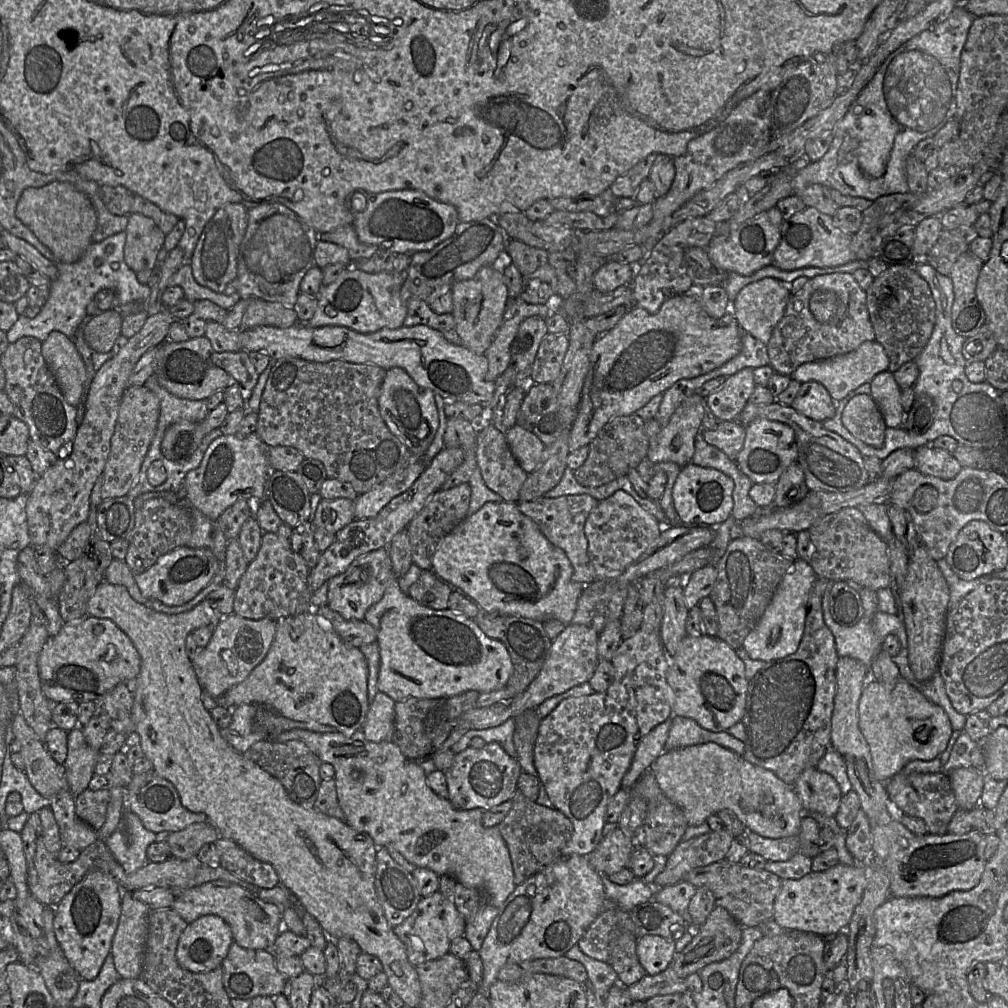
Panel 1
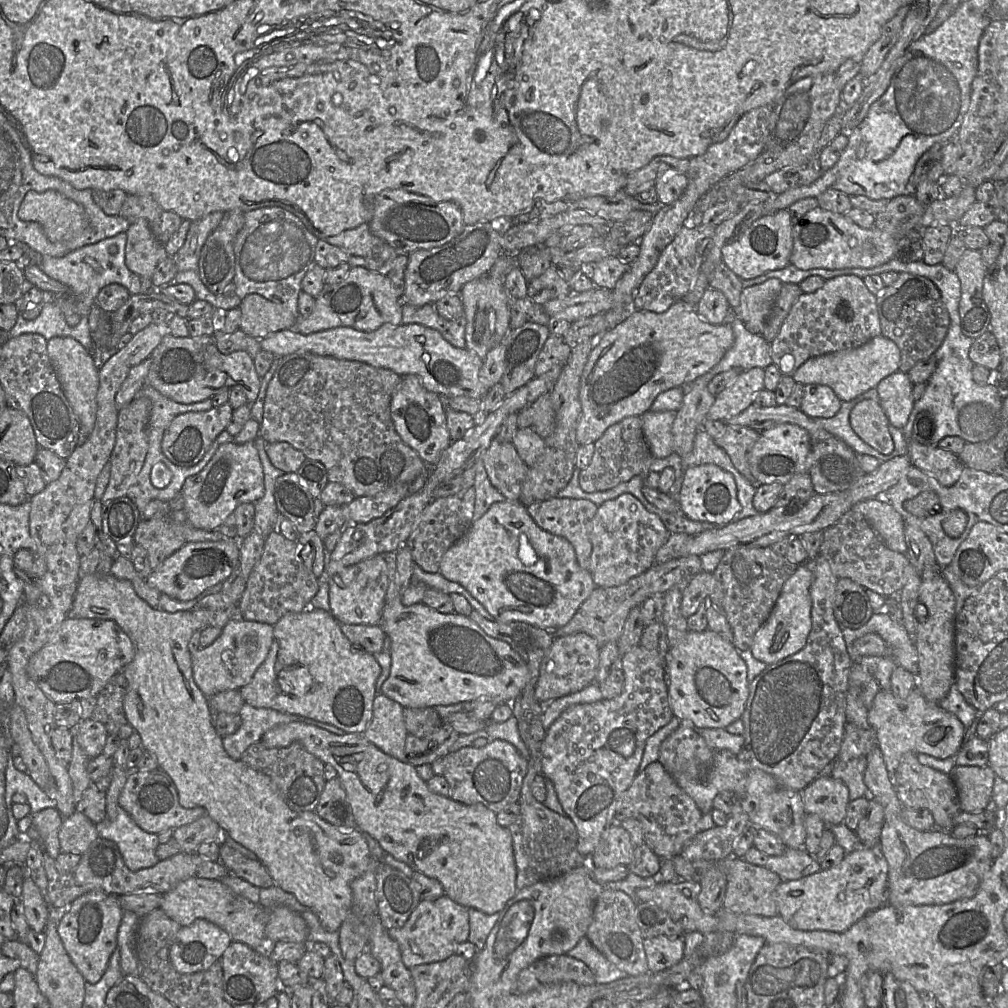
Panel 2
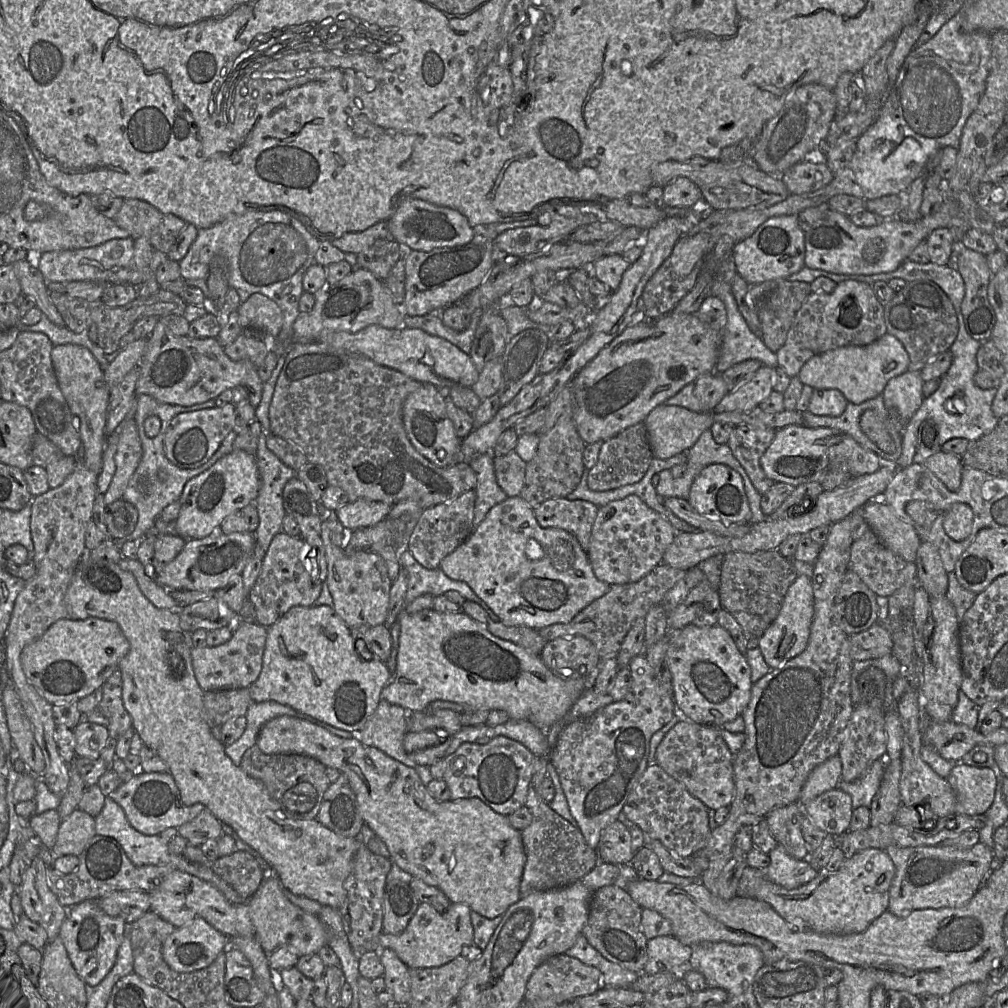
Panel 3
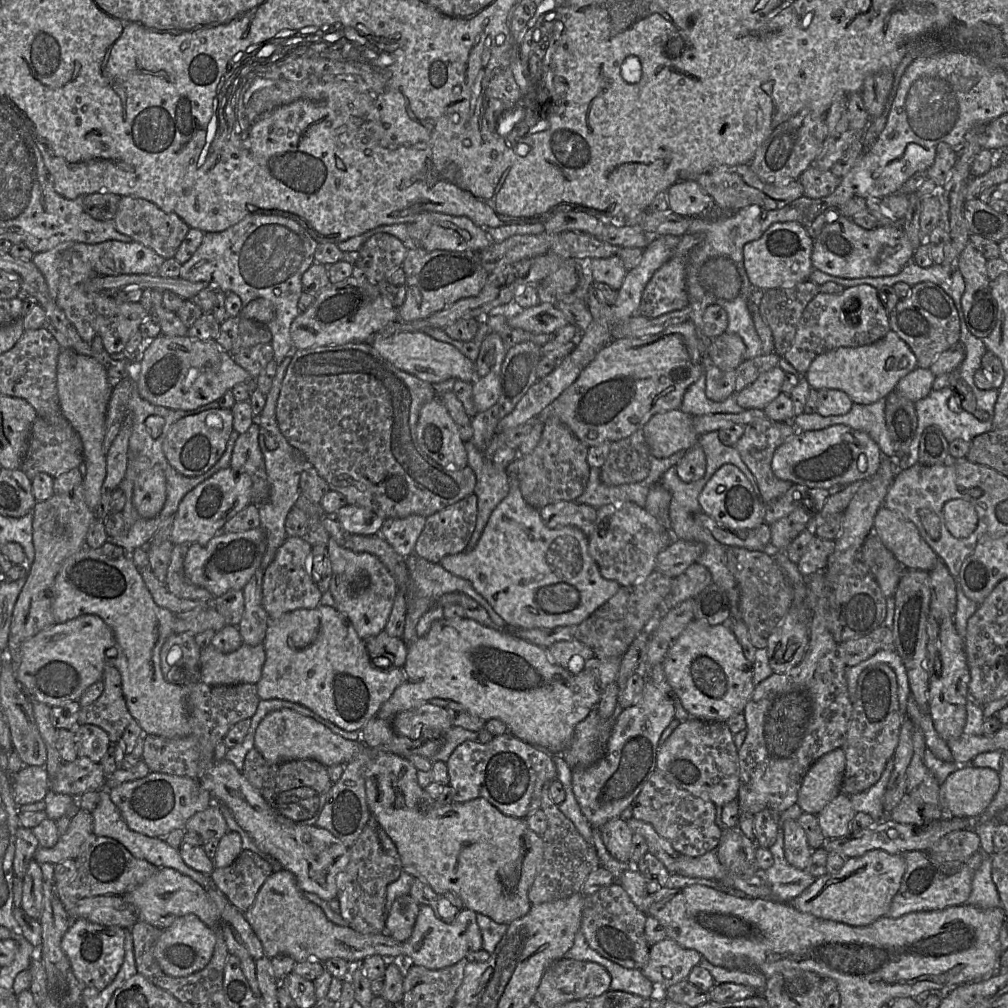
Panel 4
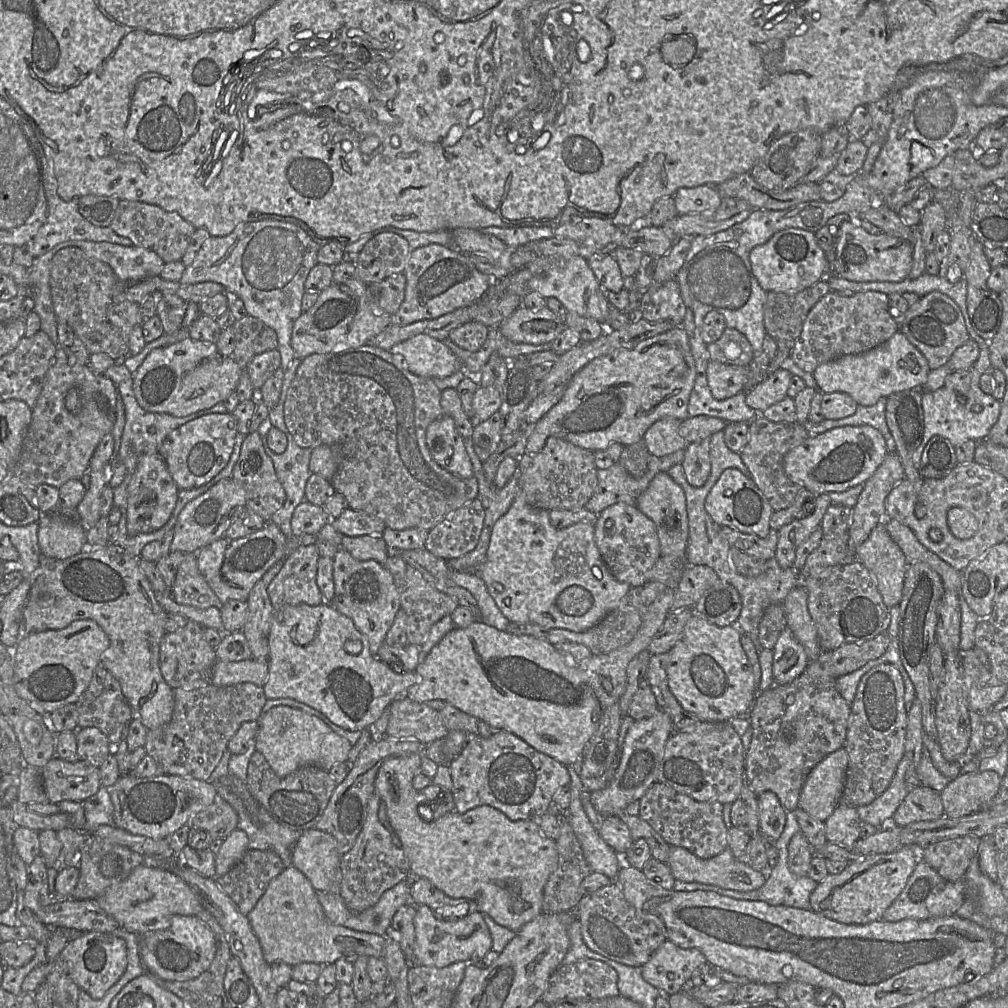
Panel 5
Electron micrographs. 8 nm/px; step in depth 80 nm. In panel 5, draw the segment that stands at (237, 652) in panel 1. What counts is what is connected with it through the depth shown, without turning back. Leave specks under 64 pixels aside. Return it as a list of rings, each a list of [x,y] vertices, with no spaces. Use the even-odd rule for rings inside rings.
[[[250,658],[237,662],[217,660],[212,668],[211,684],[231,686],[249,682],[263,688],[267,677],[267,659]]]

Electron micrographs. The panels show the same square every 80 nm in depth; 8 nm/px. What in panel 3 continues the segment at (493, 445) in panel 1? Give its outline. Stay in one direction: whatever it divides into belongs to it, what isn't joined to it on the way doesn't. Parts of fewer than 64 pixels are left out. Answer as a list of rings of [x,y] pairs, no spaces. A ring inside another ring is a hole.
[[[515,450],[503,456],[493,457],[495,476],[498,485],[508,497],[519,496],[524,484],[526,462]]]

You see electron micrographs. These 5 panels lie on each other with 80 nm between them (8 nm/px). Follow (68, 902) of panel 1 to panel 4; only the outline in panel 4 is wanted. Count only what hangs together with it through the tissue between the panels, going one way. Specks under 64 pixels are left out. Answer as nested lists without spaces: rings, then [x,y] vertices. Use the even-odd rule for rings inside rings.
[[[79,918],[71,922],[61,945],[79,983],[84,987],[102,991],[114,980],[123,964],[124,942],[125,929],[118,926],[103,926]]]

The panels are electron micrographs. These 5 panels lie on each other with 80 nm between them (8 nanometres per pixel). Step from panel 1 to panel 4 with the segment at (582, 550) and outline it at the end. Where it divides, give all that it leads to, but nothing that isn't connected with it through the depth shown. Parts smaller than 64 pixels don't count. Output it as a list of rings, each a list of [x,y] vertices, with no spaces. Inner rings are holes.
[[[559,501],[539,509],[540,516],[548,528],[574,526],[590,537],[595,526],[597,509],[575,501]]]

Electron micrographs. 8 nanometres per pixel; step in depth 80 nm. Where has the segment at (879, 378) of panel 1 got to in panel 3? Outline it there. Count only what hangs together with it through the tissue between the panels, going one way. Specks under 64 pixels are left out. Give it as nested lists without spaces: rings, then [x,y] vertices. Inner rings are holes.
[[[906,371],[891,378],[881,394],[885,407],[888,411],[896,409],[905,420],[910,420],[924,400],[923,384],[920,371]]]

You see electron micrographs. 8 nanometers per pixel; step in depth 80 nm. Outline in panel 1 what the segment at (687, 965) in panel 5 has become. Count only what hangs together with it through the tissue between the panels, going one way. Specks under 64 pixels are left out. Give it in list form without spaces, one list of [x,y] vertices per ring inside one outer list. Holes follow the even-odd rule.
[[[645,935],[638,938],[637,956],[648,975],[656,975],[666,970],[673,962],[676,941],[659,935]]]

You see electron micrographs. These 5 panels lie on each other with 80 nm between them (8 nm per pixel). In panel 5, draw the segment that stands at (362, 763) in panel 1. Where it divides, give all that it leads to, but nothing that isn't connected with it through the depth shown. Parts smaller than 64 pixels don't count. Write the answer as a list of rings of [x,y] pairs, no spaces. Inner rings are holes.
[[[275,706],[258,720],[255,749],[260,752],[275,774],[285,777],[306,765],[328,771],[338,763],[347,763],[353,745],[339,736],[319,718],[290,706]],[[422,752],[386,759],[374,783],[375,792],[386,805],[389,823],[409,860],[411,877],[429,880],[451,898],[474,901],[478,912],[487,914],[500,926],[517,933],[543,913],[544,886],[558,862],[555,841],[546,837],[534,821],[511,821],[501,811],[488,805],[475,807],[463,814],[453,811],[432,822],[424,822],[418,816],[418,791],[413,787],[413,779],[420,771],[421,755]]]

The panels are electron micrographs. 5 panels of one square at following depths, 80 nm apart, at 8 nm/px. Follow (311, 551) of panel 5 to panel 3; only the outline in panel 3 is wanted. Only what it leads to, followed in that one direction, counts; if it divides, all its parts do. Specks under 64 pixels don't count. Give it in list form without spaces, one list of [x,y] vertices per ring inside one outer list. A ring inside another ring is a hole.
[[[283,531],[273,537],[265,553],[260,574],[248,593],[248,599],[255,610],[256,623],[267,628],[292,607],[314,606],[321,593],[322,583],[313,579],[305,569],[303,546],[304,540],[301,537],[291,537]]]

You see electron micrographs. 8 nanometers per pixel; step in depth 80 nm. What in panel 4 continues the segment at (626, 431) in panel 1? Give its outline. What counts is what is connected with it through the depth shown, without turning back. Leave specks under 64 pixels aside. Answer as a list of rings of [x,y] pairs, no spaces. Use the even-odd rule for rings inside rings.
[[[642,429],[611,442],[608,456],[600,467],[600,479],[606,485],[637,483],[650,470],[650,451]]]

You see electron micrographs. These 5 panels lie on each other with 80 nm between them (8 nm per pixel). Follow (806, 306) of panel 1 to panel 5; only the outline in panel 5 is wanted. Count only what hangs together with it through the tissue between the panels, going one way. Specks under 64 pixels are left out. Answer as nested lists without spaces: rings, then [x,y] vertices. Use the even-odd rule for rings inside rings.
[[[831,291],[810,310],[790,358],[805,372],[813,373],[822,363],[848,354],[871,350],[898,332],[899,325],[888,313],[888,295],[877,291],[856,292],[851,297]]]

